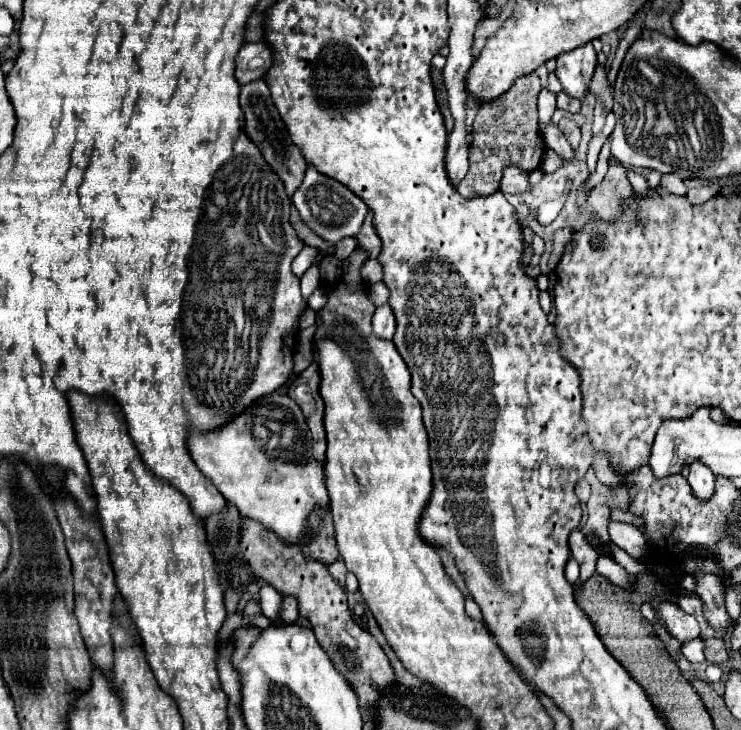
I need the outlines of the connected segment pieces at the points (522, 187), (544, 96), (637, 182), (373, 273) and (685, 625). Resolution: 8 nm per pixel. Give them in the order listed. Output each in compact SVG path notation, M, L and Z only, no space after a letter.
M508 166L504 170L504 178L502 178L502 186L500 192L502 194L522 194L530 190L528 186L528 174L516 166Z
M542 88L540 90L540 96L538 96L538 116L540 116L540 124L546 124L552 114L556 110L556 94L550 92L548 88Z
M626 170L626 176L628 176L628 182L632 184L632 188L634 188L636 194L640 194L640 196L648 194L650 186L648 186L648 182L646 182L646 178L642 174L638 174L634 170Z
M368 260L362 266L362 278L366 284L376 284L382 280L382 264L378 260Z
M662 602L660 604L660 614L664 616L666 624L668 624L668 632L678 640L678 642L690 642L694 638L698 638L700 634L700 626L696 622L694 616L686 614L682 608L678 608L676 604L670 602Z

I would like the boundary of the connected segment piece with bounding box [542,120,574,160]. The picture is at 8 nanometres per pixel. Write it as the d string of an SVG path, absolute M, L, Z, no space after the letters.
M552 120L544 126L542 134L544 134L544 142L546 142L546 146L548 146L550 150L554 150L562 160L570 160L570 158L574 156L574 150L572 150L570 144L564 140L562 132L558 130L558 126L556 126Z

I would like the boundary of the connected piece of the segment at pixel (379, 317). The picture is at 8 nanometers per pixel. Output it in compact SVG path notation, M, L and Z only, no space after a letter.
M388 304L376 308L374 318L372 318L372 330L374 330L374 334L378 338L392 340L394 330L396 330L396 320L394 320L394 314L392 314L392 310L390 310Z

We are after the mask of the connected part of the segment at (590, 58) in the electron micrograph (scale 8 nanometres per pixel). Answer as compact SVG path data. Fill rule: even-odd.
M588 42L572 52L560 54L556 58L556 62L558 62L556 76L558 76L564 92L574 98L584 98L584 94L588 92L588 84L594 74L594 68L598 64L592 44Z

